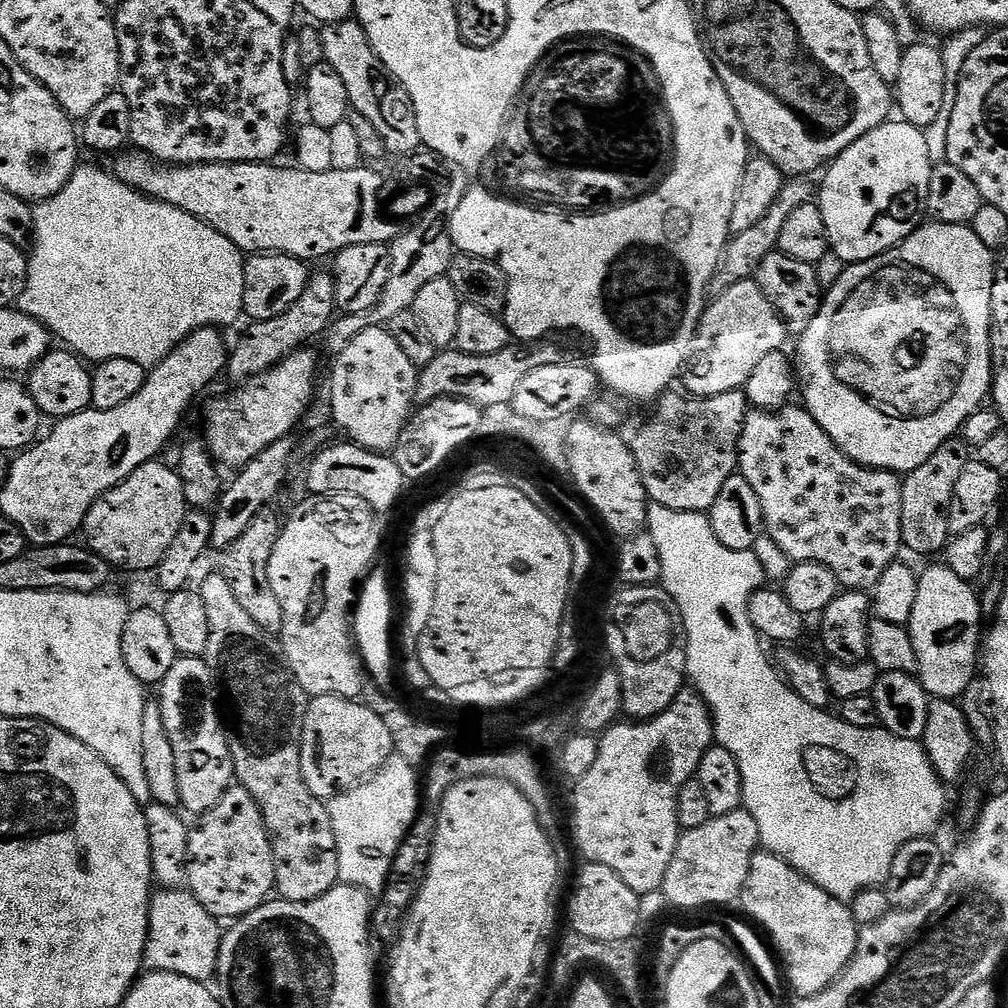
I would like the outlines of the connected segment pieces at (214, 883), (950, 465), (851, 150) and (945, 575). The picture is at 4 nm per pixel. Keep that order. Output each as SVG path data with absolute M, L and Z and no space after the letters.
M239 786L229 788L214 807L203 813L201 820L204 821L197 828L195 825L188 833L187 887L196 901L212 916L224 922L236 922L263 909L269 899L267 896L273 895L276 887L276 863L268 828L264 824L264 815L258 802L254 802L252 793Z
M960 442L943 444L922 466L903 477L902 494L902 544L905 549L920 556L943 553L949 539L948 508L952 504L954 486L962 474L966 457L965 445Z
M907 122L892 123L878 125L876 129L862 134L846 150L842 150L827 165L820 188L818 184L818 207L826 226L829 249L831 255L843 260L845 265L861 264L863 260L872 260L875 256L897 248L911 232L916 231L916 219L920 212L922 216L926 208L928 183L934 165L927 153L924 133Z
M946 566L919 573L914 608L907 622L916 655L916 672L929 697L955 701L972 684L982 652L980 597L971 583L958 578Z

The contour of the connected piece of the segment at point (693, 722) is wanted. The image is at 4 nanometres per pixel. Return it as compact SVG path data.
M681 690L676 701L659 716L643 722L620 723L604 729L598 740L600 749L594 766L579 777L580 785L572 796L572 832L585 861L610 866L638 894L659 893L682 835L676 813L680 791L699 773L702 758L714 744L712 714L699 692Z

